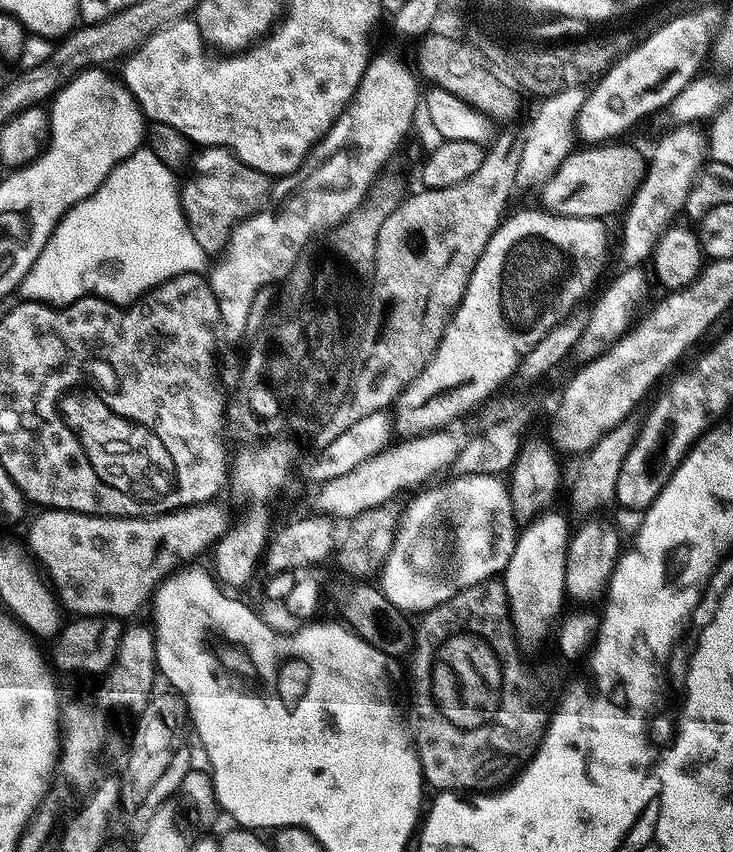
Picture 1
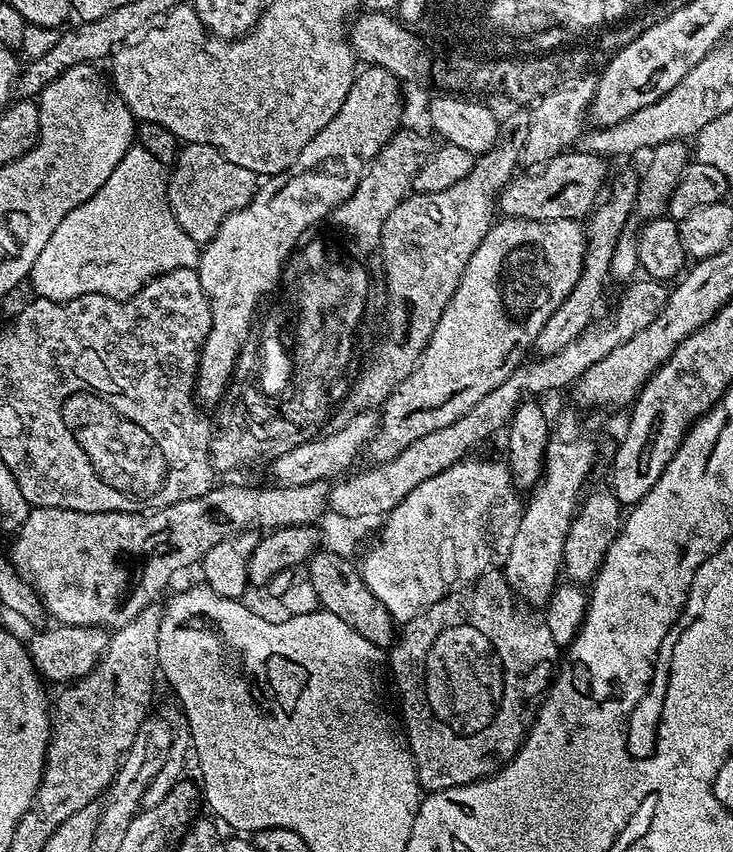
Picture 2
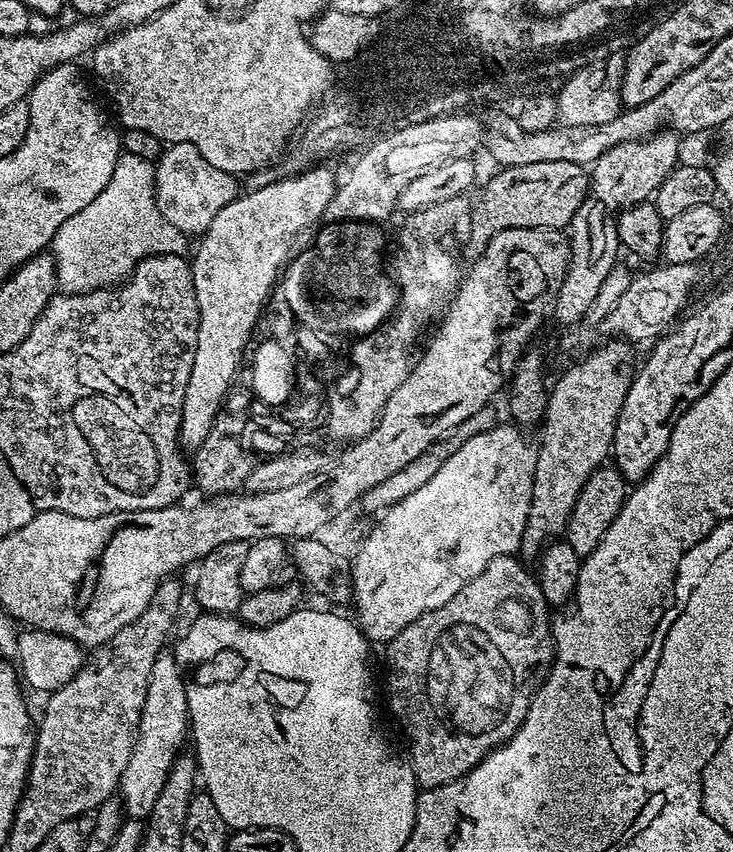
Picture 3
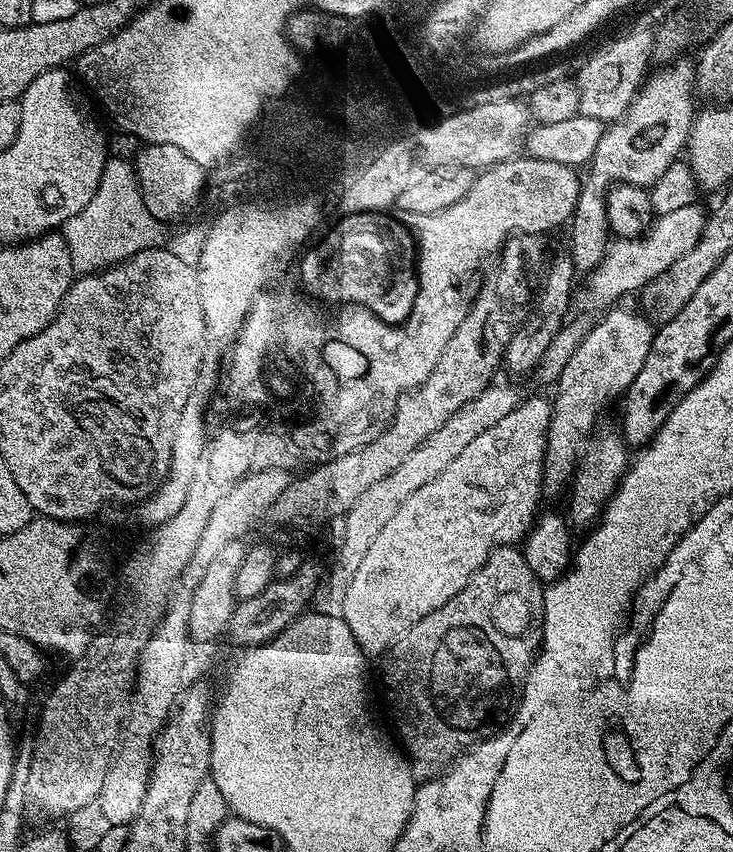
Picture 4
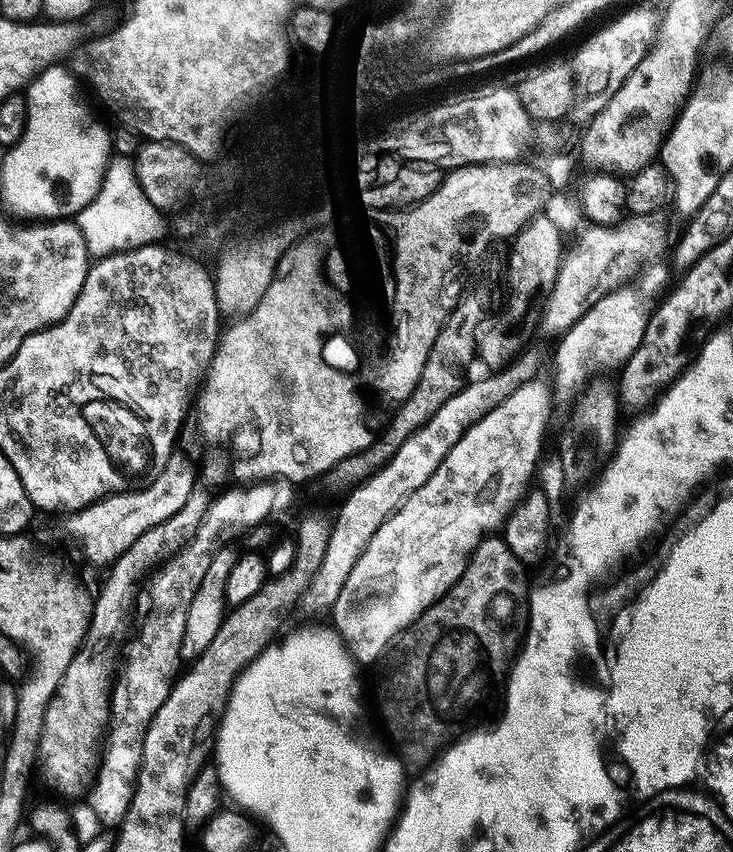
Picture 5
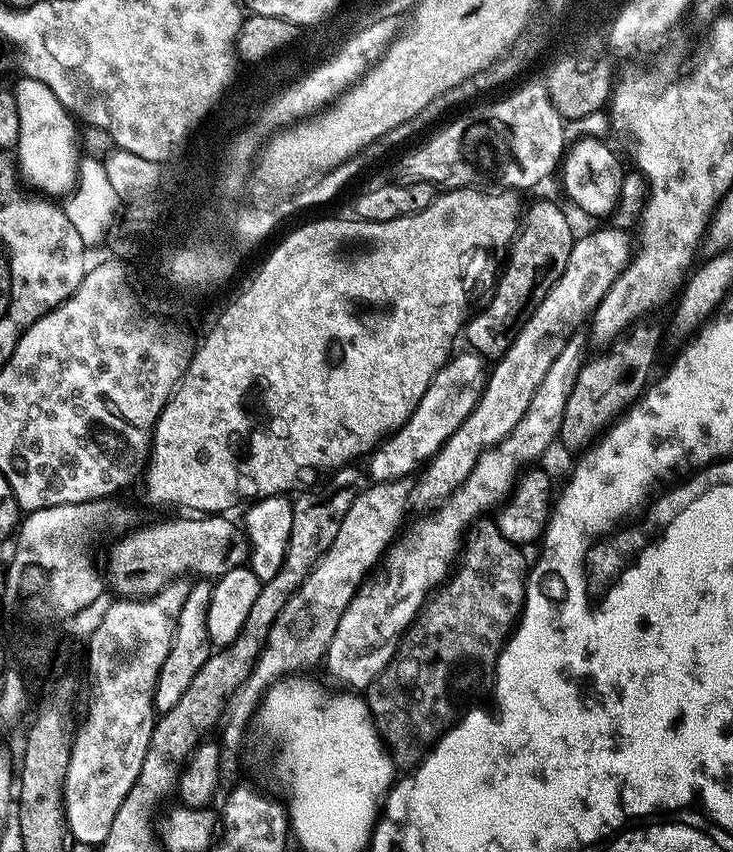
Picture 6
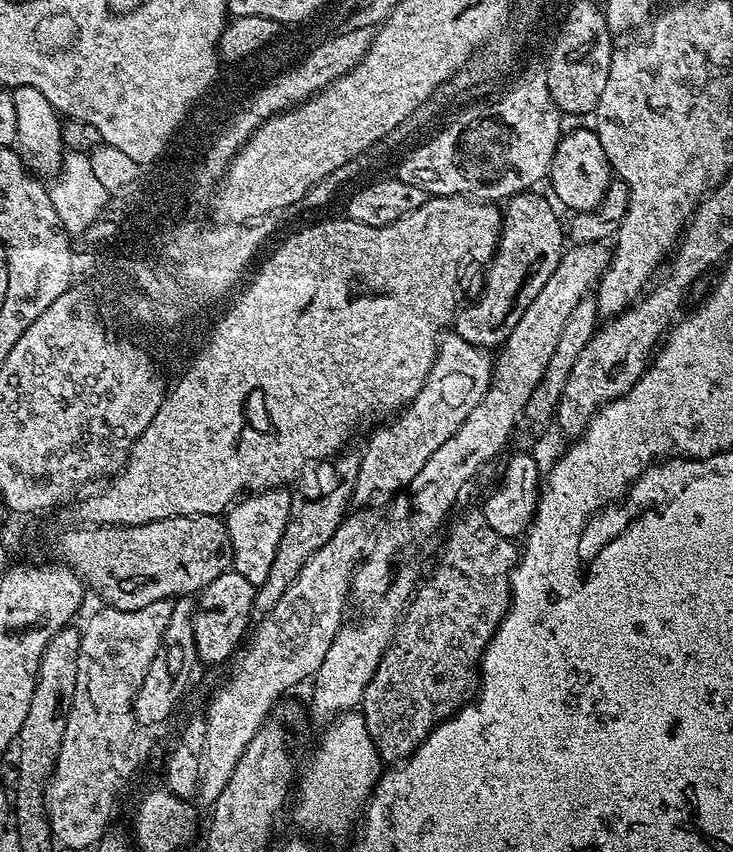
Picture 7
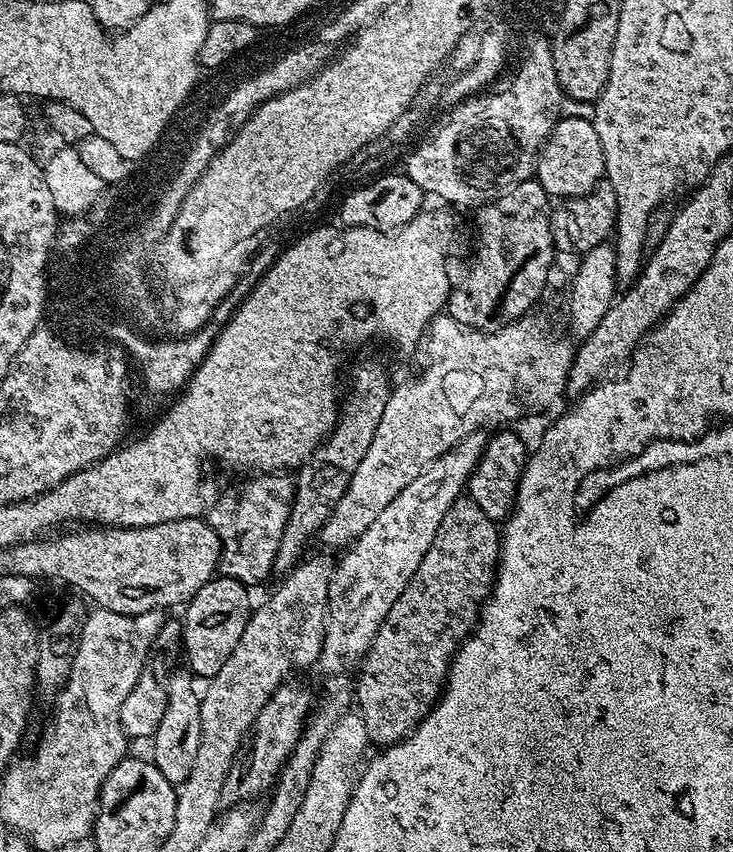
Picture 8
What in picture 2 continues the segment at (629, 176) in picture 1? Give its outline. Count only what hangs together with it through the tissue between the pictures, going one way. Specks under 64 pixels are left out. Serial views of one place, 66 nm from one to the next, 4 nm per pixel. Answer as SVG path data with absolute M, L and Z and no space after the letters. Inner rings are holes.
M565 150L539 170L533 171L536 172L533 176L513 176L499 194L499 211L504 211L505 217L518 220L579 221L597 207L604 179L608 176L608 164L607 159L595 156L593 152Z

